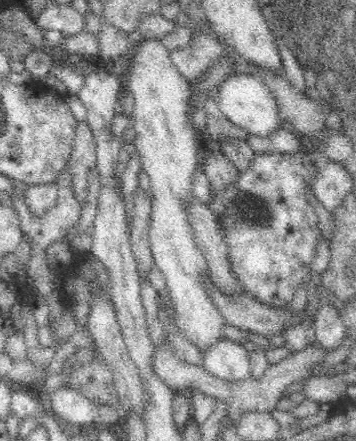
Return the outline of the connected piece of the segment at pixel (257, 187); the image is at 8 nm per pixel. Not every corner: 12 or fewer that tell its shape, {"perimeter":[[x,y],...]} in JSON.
{"perimeter":[[255,153],[206,203],[241,289],[288,304],[313,262],[308,153]]}

